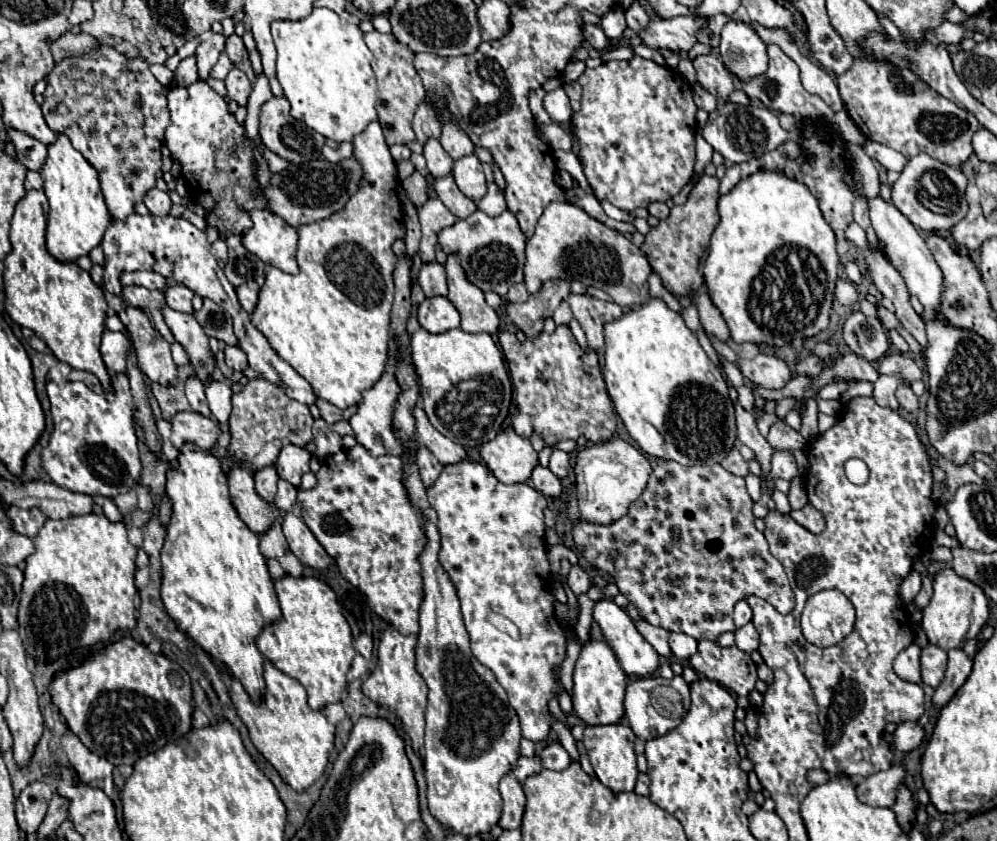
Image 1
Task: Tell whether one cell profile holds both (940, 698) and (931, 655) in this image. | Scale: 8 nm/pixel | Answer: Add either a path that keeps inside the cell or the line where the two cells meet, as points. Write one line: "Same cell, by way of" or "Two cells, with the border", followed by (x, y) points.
Two cells, with the border (935, 688), (937, 688), (941, 684), (941, 681), (943, 680), (948, 665), (948, 652)

